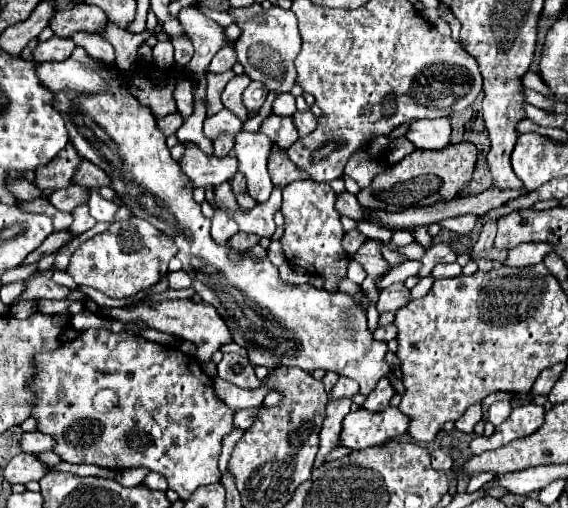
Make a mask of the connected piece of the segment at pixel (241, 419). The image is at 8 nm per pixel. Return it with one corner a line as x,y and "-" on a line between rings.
254,407
254,409
242,409
242,411
238,411
238,413
234,415
234,423
236,423
234,429
242,429
242,431
248,429
248,427
254,423
254,417
256,417
258,409
262,409
262,407

